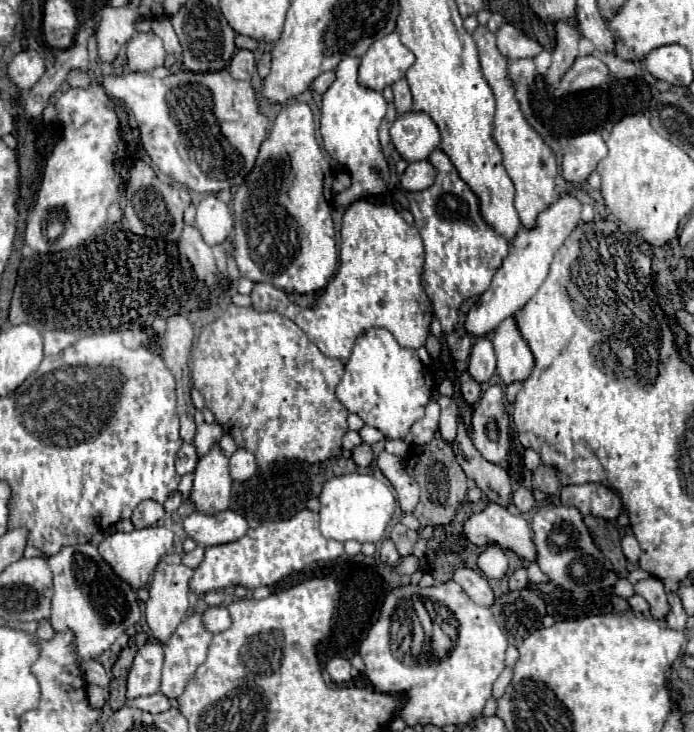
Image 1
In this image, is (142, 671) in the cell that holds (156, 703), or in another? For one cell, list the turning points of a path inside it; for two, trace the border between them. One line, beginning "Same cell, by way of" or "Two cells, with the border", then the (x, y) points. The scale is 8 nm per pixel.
Two cells, with the border (126, 701), (135, 700), (135, 698), (140, 698), (143, 696), (151, 696), (151, 694), (157, 694), (157, 692), (160, 691)

